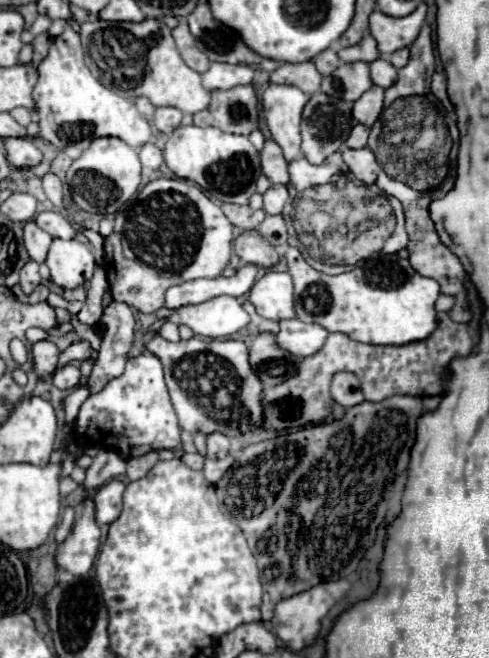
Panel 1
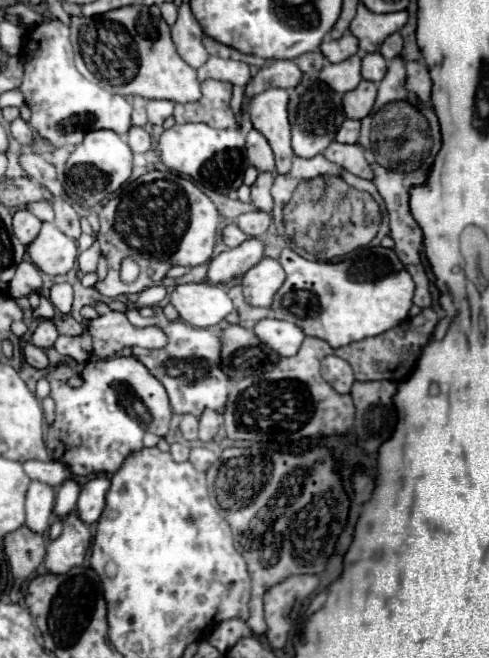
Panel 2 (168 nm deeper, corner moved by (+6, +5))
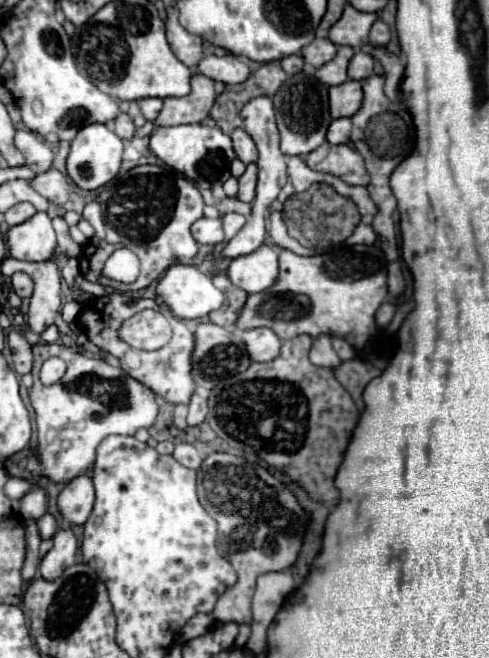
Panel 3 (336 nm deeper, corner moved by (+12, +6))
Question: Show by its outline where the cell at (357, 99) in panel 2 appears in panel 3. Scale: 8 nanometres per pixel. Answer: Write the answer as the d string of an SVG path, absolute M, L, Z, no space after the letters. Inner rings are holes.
M344 81L336 87L330 87L330 115L338 117L352 117L362 105L362 85L360 81Z

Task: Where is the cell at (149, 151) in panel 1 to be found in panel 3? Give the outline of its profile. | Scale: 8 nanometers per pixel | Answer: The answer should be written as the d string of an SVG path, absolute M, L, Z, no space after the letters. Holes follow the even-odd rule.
M120 113L120 115L114 119L114 131L116 131L116 135L118 135L120 139L132 139L136 127L134 127L132 119L130 119L126 113Z

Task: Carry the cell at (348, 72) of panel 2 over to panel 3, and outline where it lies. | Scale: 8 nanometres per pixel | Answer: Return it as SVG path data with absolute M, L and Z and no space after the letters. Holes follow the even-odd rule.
M338 47L338 53L332 61L328 61L326 65L322 65L318 71L316 71L316 77L324 83L324 85L340 85L348 79L348 63L354 55L354 49L352 47Z

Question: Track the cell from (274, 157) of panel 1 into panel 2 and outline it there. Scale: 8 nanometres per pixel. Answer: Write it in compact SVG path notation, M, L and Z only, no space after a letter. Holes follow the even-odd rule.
M258 130L248 132L246 148L248 148L248 160L256 170L260 170L260 172L274 172L276 170L272 148L270 148L268 140Z

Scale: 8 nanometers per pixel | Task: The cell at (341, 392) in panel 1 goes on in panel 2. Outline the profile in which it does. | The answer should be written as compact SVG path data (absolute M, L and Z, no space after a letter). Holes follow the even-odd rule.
M326 356L322 360L322 378L338 394L350 394L350 388L354 384L354 374L350 364L338 356Z

